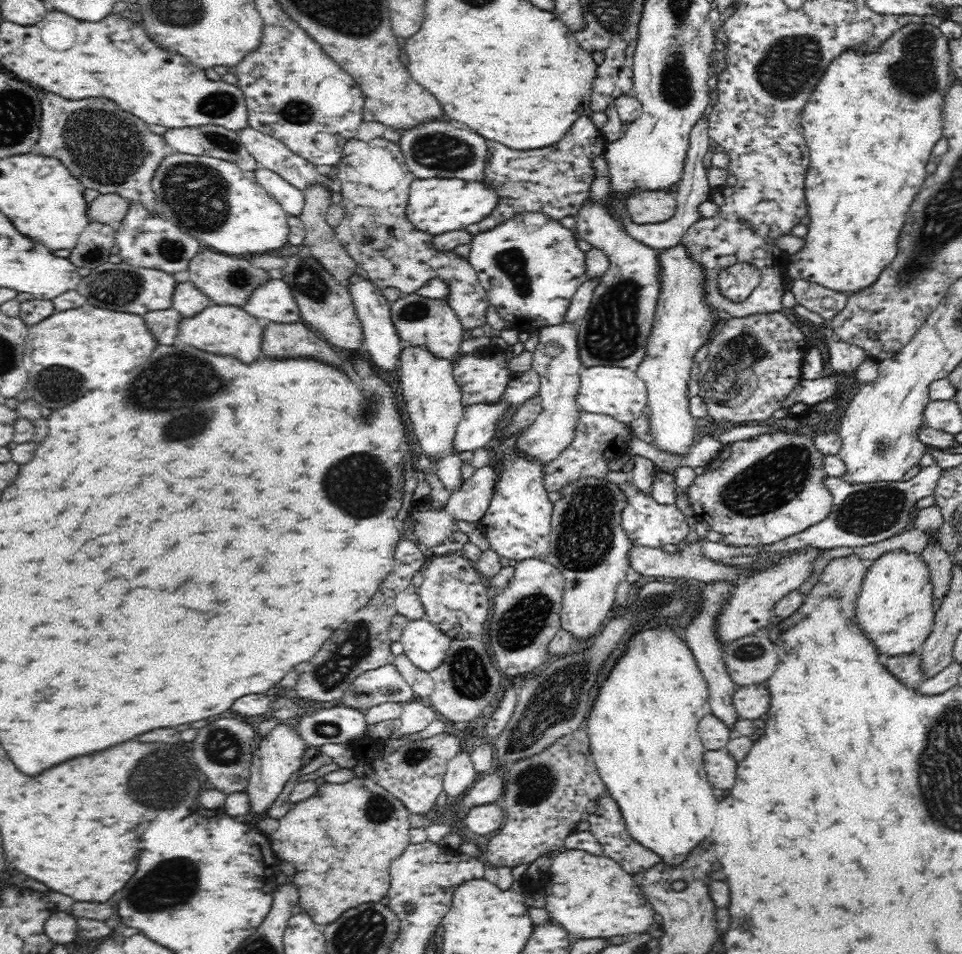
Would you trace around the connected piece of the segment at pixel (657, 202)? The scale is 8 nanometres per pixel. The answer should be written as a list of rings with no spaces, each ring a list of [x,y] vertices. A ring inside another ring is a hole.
[[[640,192],[628,195],[623,201],[625,209],[636,224],[666,222],[674,216],[677,202],[667,192]]]

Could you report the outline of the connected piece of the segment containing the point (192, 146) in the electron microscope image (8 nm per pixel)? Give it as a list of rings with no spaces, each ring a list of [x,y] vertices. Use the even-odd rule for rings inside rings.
[[[206,125],[168,130],[163,137],[178,153],[209,156],[233,162],[245,171],[256,172],[260,166],[248,152],[237,132],[224,127]]]

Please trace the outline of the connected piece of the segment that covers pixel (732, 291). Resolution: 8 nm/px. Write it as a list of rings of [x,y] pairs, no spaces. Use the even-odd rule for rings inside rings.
[[[736,262],[718,274],[718,291],[726,299],[741,303],[761,283],[761,270],[749,262]]]

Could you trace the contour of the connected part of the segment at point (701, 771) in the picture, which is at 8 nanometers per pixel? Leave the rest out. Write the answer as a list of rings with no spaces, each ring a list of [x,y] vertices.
[[[664,626],[664,632],[662,628],[654,628],[632,638],[638,638],[634,640],[636,646],[626,650],[600,688],[585,731],[597,773],[606,785],[606,793],[620,807],[628,835],[656,853],[660,862],[674,868],[687,861],[688,855],[702,846],[704,838],[715,828],[719,803],[706,774],[703,759],[706,748],[699,737],[699,722],[710,714],[709,688],[692,651],[668,626]]]

